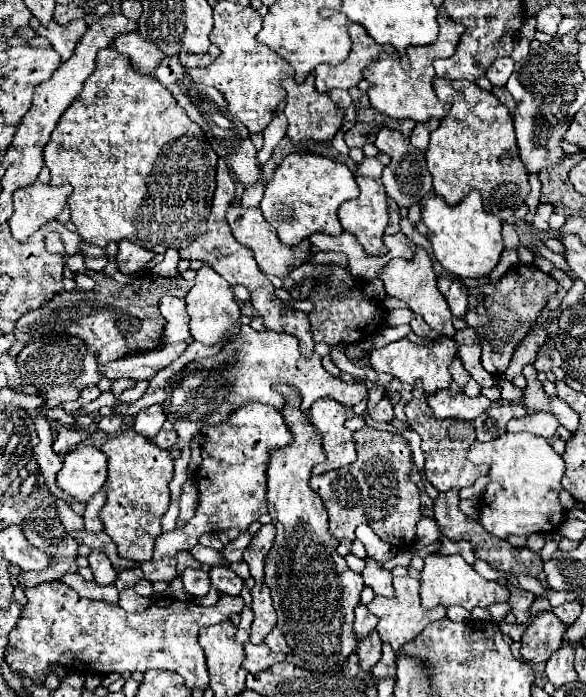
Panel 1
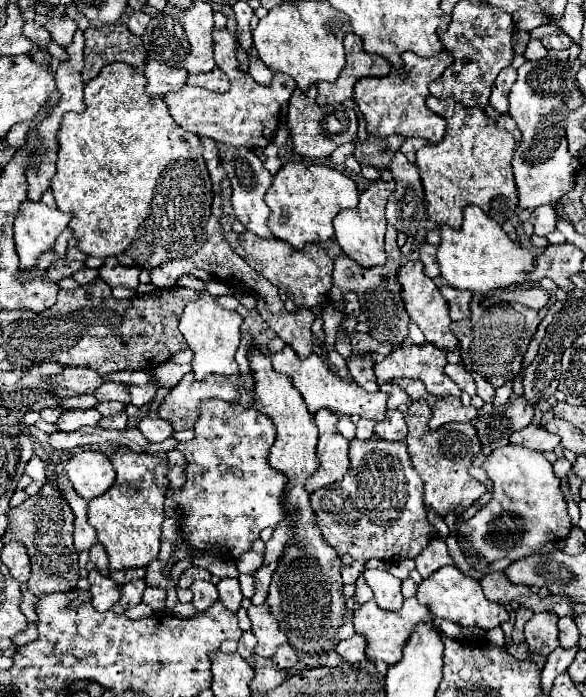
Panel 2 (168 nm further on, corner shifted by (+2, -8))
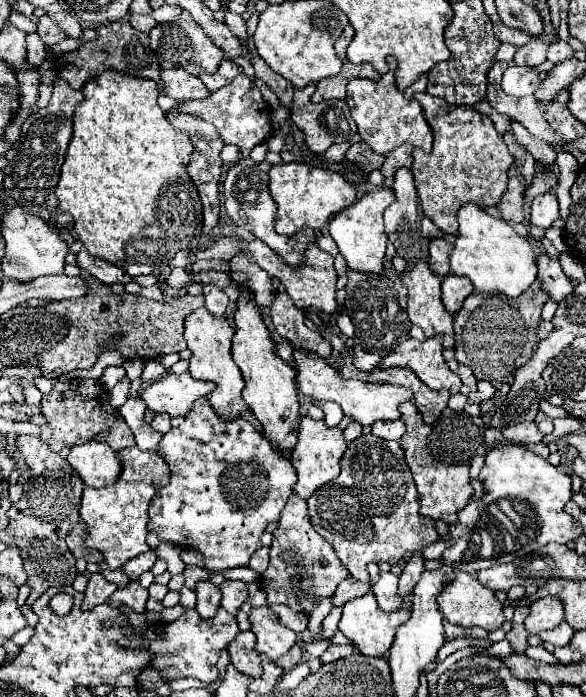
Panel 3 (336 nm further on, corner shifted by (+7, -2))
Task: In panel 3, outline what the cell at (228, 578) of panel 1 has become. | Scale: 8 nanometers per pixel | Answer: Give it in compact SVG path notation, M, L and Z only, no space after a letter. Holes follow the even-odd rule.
M227 580L223 586L221 586L221 592L223 592L223 600L221 600L221 606L231 612L231 614L237 614L237 610L241 608L243 602L247 602L247 584L241 582L241 580Z

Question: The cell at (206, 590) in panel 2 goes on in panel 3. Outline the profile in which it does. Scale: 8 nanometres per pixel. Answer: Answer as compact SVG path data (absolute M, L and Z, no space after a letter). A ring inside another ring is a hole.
M209 580L207 582L197 582L197 606L195 610L199 612L201 618L213 618L219 604L221 604L221 590L219 586L211 584Z

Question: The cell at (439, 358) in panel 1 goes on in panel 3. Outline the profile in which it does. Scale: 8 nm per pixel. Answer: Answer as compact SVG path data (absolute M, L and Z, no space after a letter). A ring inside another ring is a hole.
M439 336L427 338L425 342L407 338L401 346L383 358L381 368L409 368L431 390L445 388L451 394L457 394L461 388L461 378L445 364L441 342L443 340Z

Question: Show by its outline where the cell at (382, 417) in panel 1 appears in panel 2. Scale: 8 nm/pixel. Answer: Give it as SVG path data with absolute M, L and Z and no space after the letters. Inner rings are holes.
M386 410L386 418L374 426L374 432L388 442L398 442L398 440L406 438L408 430L406 430L406 422L404 422L402 412L400 410Z

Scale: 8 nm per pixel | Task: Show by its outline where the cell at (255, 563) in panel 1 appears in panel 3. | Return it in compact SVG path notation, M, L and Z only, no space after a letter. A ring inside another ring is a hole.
M291 494L281 512L279 524L273 530L269 568L261 574L261 586L267 592L267 602L285 604L293 612L311 614L323 598L331 598L335 594L339 582L345 580L347 576L349 576L349 572L341 564L341 560L335 556L335 550L331 548L331 544L313 530L309 514L307 514L307 502L297 498L295 494ZM301 570L305 570L305 582L301 582L303 600L299 600L297 590L293 586L293 580Z

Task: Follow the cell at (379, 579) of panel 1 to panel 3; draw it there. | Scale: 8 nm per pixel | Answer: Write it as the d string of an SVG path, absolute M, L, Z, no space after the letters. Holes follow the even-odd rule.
M381 572L379 580L371 584L371 592L377 596L377 602L385 612L395 612L403 606L403 598L397 592L397 576L391 572Z

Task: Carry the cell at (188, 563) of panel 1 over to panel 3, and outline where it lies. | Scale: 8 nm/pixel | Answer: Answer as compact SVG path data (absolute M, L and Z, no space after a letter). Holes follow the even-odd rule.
M187 566L183 576L185 576L185 586L189 590L195 590L195 584L201 582L201 580L209 580L211 574L205 568L199 568L199 566Z

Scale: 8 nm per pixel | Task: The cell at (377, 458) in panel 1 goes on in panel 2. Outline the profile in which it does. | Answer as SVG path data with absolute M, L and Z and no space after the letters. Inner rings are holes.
M350 440L348 472L340 482L318 488L312 494L312 508L324 540L332 544L344 564L370 558L386 562L416 558L436 534L424 512L422 478L414 470L404 442Z

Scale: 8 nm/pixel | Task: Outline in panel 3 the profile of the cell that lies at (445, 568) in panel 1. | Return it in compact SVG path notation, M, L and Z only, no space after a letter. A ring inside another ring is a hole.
M457 572L455 574L457 578L445 586L445 590L439 594L437 598L437 604L439 604L439 610L441 614L445 616L445 620L449 620L451 624L457 624L457 626L463 626L463 628L473 628L473 626L481 626L485 628L487 632L493 632L493 630L499 630L501 624L505 622L505 616L503 616L503 606L501 602L495 598L495 592L481 586L477 582L475 576L467 574L467 572Z

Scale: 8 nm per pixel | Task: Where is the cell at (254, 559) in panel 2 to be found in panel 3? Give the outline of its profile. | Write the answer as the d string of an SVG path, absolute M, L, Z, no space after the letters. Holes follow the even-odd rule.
M259 548L255 554L253 554L253 558L251 558L251 562L249 562L249 568L251 570L255 570L255 572L265 572L265 568L269 566L269 548Z

